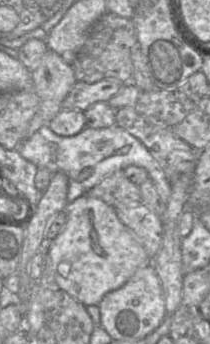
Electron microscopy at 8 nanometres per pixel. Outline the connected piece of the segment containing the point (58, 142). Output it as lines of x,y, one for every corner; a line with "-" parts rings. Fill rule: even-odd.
44,125
29,139
22,140
17,150
22,157
37,167
45,167
51,172
64,172
67,175
68,203
87,194
105,177
118,170
124,170
130,165
141,167
147,171
159,196
163,196
164,200
172,193
172,184
149,150
139,139
118,125
99,129
85,127
74,136
57,135
48,125

